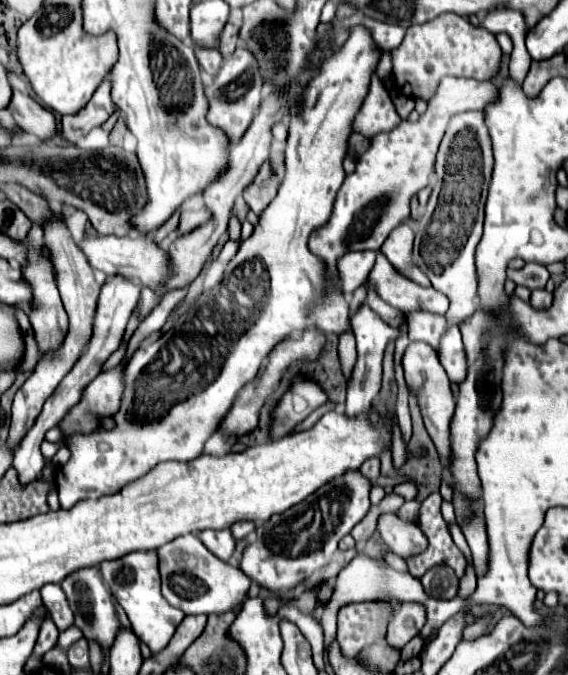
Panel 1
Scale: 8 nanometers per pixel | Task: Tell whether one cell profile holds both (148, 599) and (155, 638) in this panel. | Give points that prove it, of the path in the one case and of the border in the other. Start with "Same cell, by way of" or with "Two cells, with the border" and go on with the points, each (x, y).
Same cell, by way of (151, 633)

